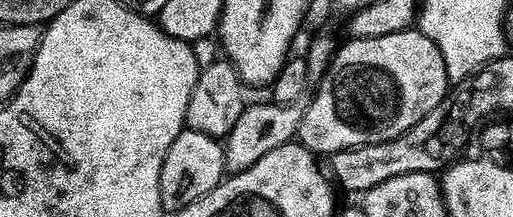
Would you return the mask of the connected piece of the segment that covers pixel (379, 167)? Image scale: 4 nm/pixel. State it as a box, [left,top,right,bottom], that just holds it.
[329,118,446,194]

